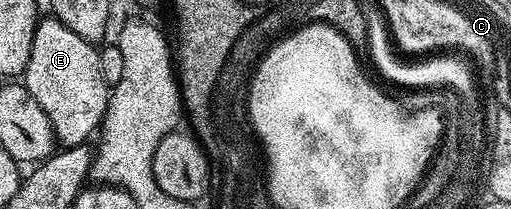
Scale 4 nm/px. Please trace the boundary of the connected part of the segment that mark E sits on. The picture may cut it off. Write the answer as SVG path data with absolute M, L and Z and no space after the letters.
M56 18L42 19L37 25L33 50L23 73L23 83L31 98L47 116L58 145L76 148L98 131L105 108L109 105L110 89L101 81L94 45L85 41Z

